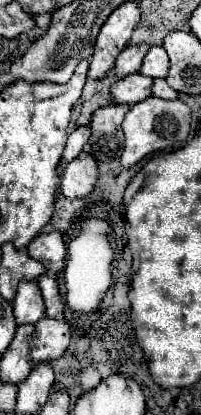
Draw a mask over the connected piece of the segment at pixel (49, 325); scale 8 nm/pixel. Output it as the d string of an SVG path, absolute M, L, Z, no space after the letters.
M45 317L35 325L33 337L35 337L35 343L31 347L33 363L49 363L59 359L67 351L71 331L63 319Z

